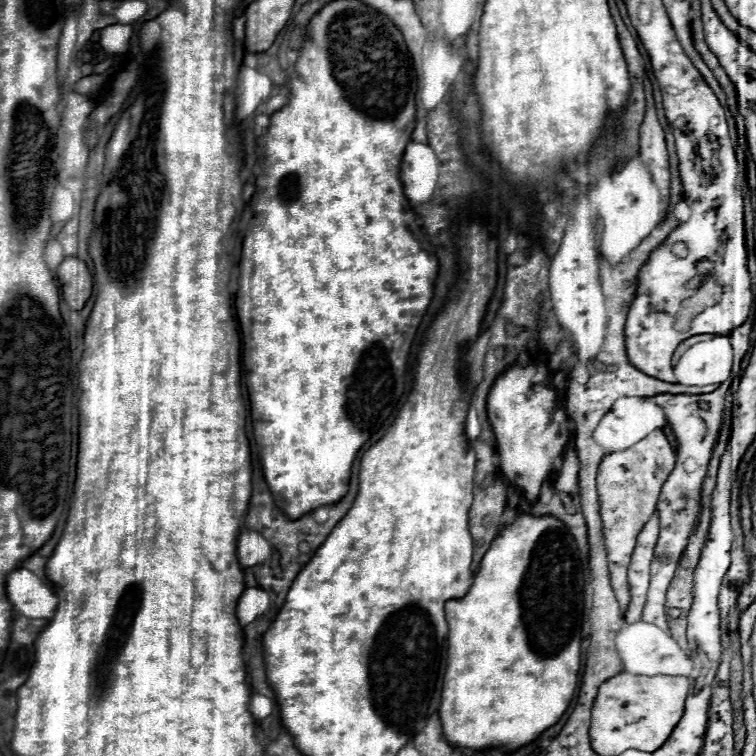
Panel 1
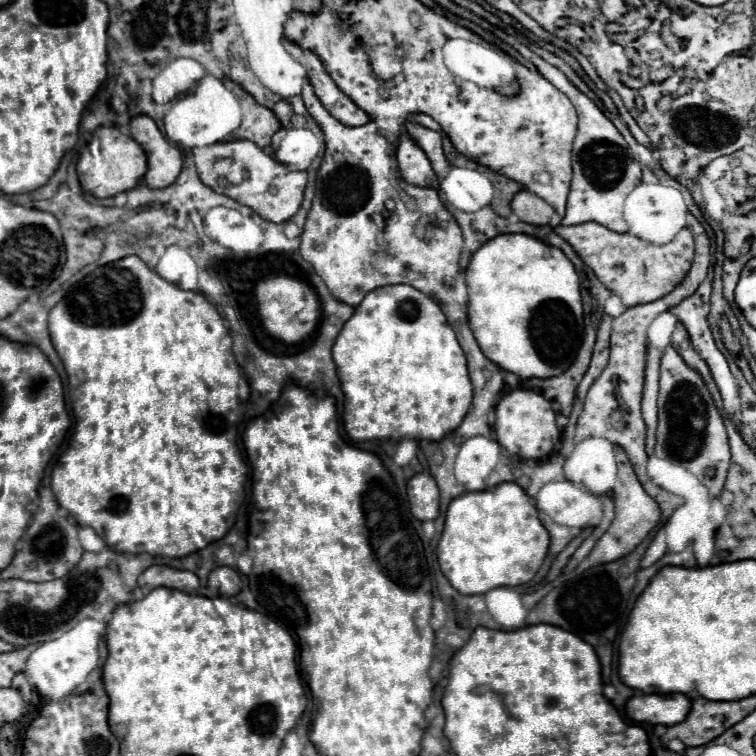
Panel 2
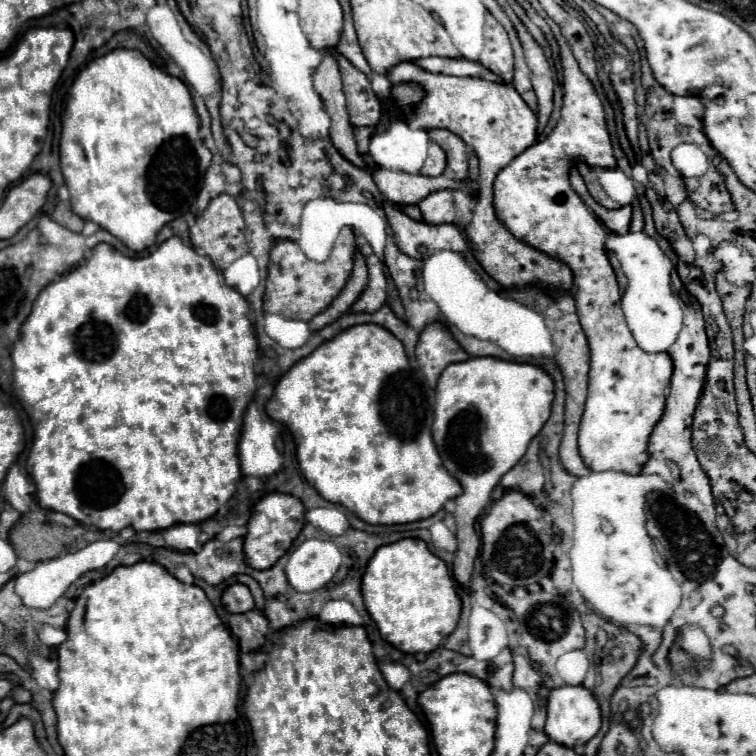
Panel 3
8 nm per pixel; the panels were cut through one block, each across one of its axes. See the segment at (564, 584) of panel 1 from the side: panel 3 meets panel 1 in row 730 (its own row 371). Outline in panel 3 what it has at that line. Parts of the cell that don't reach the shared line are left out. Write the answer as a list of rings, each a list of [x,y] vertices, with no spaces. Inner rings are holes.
[[[470,358],[450,364],[436,384],[436,406],[432,436],[442,456],[444,468],[462,484],[464,492],[456,502],[458,552],[454,560],[454,578],[470,588],[472,566],[480,550],[474,522],[500,478],[524,456],[530,440],[540,432],[550,416],[554,400],[552,378],[534,364],[508,362],[498,358]]]

